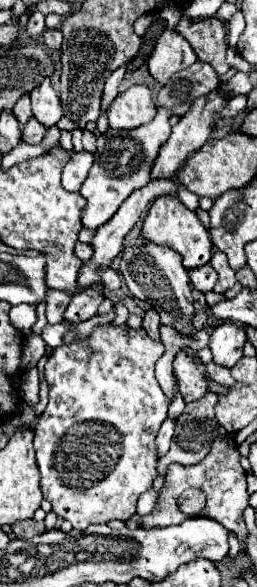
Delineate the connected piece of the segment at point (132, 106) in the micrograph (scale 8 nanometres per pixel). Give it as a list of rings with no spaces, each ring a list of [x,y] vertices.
[[[144,84],[130,86],[126,92],[116,96],[106,116],[114,130],[130,130],[150,122],[156,116],[156,104],[150,88]]]

